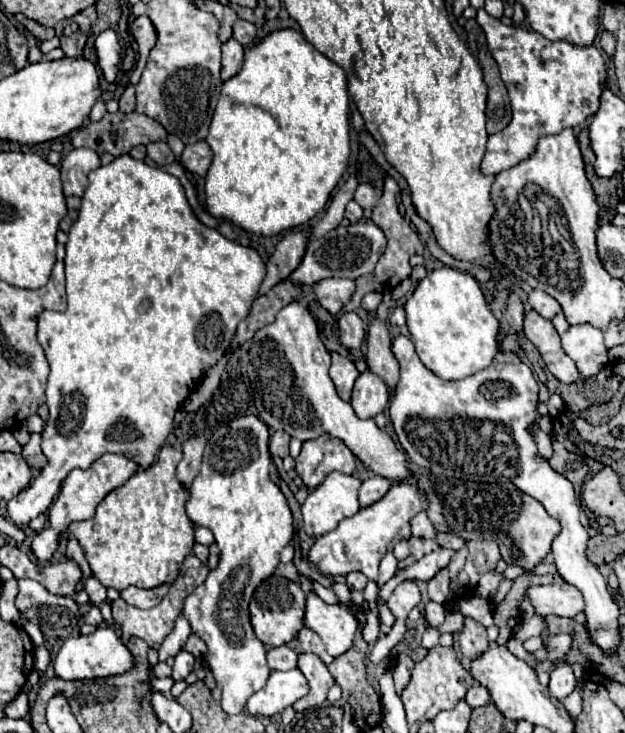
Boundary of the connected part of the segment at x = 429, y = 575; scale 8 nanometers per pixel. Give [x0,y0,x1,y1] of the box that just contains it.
[379,547,453,601]

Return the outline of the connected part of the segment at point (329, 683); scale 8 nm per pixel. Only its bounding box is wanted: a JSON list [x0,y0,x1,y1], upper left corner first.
[293,653,333,712]

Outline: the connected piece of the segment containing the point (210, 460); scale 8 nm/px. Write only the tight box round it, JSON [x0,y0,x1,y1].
[183,417,293,713]

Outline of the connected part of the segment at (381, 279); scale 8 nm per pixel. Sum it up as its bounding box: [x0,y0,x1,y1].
[343,177,423,319]

